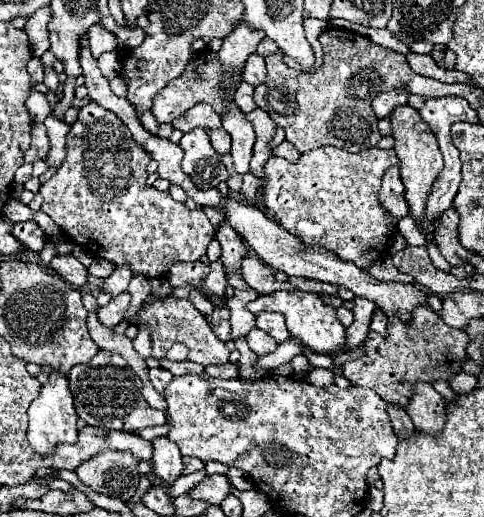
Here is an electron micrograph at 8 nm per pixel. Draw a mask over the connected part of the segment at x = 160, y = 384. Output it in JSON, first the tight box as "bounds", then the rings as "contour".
{"bounds":[147,368,173,392],"contour":[[[163,368],[147,370],[147,376],[149,376],[149,382],[153,384],[153,388],[155,388],[157,392],[163,392],[165,384],[169,384],[169,380],[173,378],[173,374],[171,374],[171,372],[167,372],[167,370],[163,370]]]}

